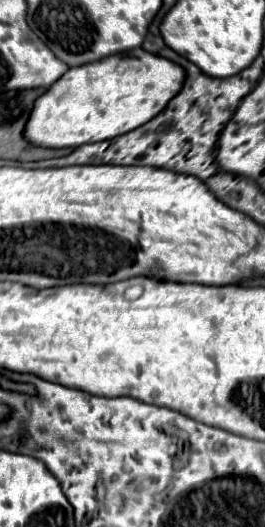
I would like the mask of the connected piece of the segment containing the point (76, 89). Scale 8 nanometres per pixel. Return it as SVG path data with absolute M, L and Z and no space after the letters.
M143 48L71 68L33 102L23 138L43 148L77 148L89 142L111 140L159 114L171 96L179 92L183 78L181 66Z

